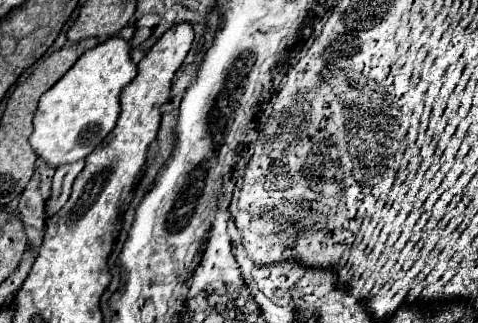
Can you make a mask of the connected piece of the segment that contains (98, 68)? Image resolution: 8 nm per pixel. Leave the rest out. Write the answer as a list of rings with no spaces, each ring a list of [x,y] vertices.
[[[111,37],[97,45],[41,95],[29,143],[39,159],[49,167],[61,167],[85,159],[115,127],[119,117],[119,93],[135,77],[137,65],[129,57],[129,45],[121,37]]]

